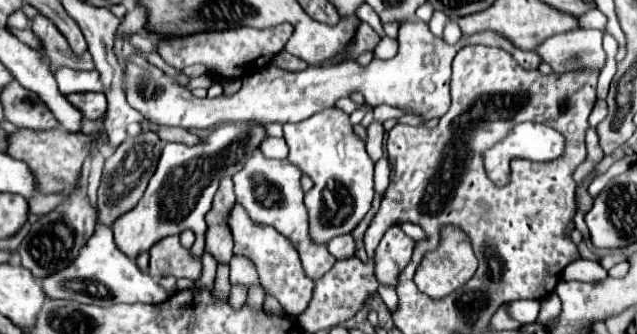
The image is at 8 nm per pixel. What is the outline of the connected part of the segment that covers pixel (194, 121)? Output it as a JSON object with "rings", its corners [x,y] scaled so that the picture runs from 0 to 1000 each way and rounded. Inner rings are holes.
{"rings":[[[633,66],[626,84],[626,156],[614,180],[586,174],[579,198],[564,198],[560,186],[538,186],[529,198],[485,198],[476,216],[451,216],[429,192],[407,204],[400,222],[381,234],[381,257],[369,287],[344,293],[306,293],[294,263],[278,251],[268,228],[234,192],[224,168],[203,168],[196,180],[196,263],[199,305],[206,323],[221,335],[224,353],[256,371],[256,377],[284,377],[294,389],[328,389],[356,365],[473,365],[516,317],[532,293],[545,293],[554,275],[567,275],[576,311],[614,311],[630,323],[636,341],[664,353],[692,353],[708,308],[706,234],[708,186],[714,162],[736,132],[780,138],[796,150],[818,204],[843,210],[849,168],[843,156],[827,156],[805,138],[802,120],[780,96],[749,96],[739,108],[724,108],[724,120],[705,138],[695,114],[677,102],[667,66]]]}

